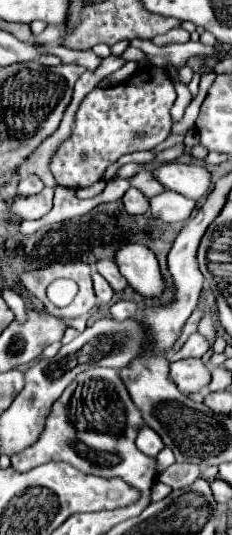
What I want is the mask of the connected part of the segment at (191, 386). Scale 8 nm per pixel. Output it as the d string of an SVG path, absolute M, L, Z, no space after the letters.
M185 358L171 362L171 378L185 394L199 392L211 382L211 372L201 358Z

